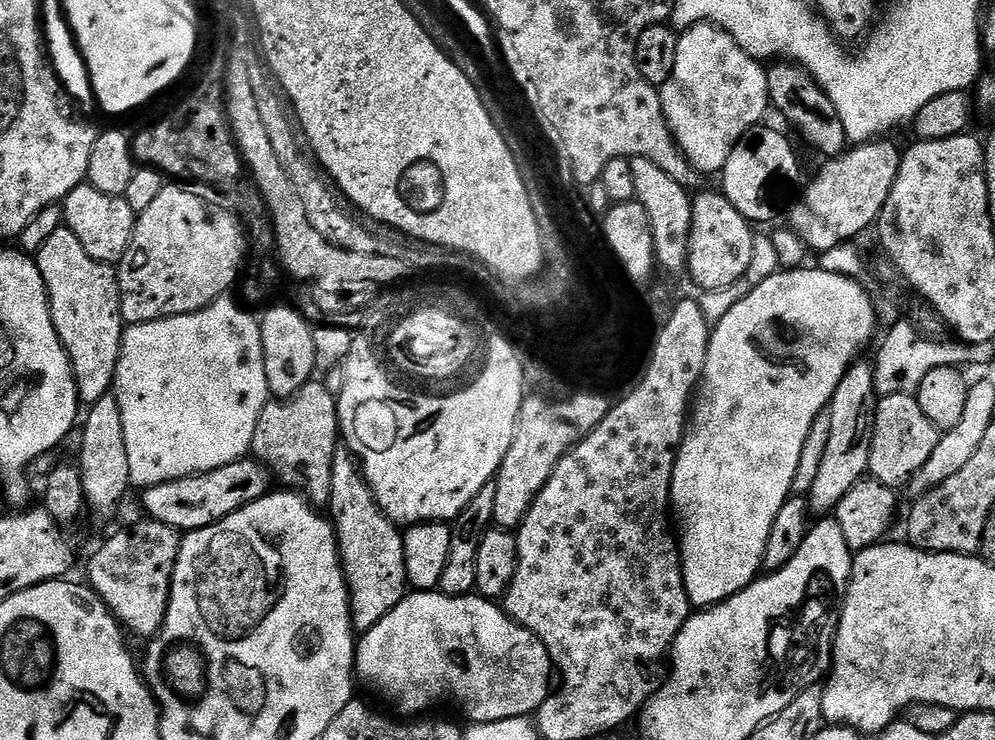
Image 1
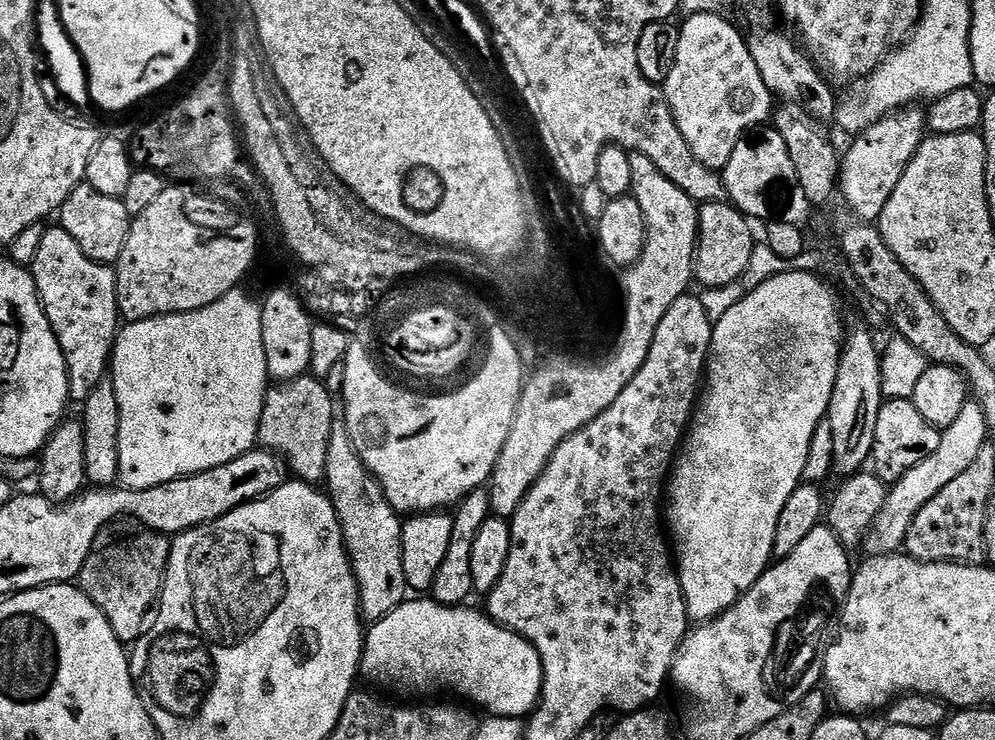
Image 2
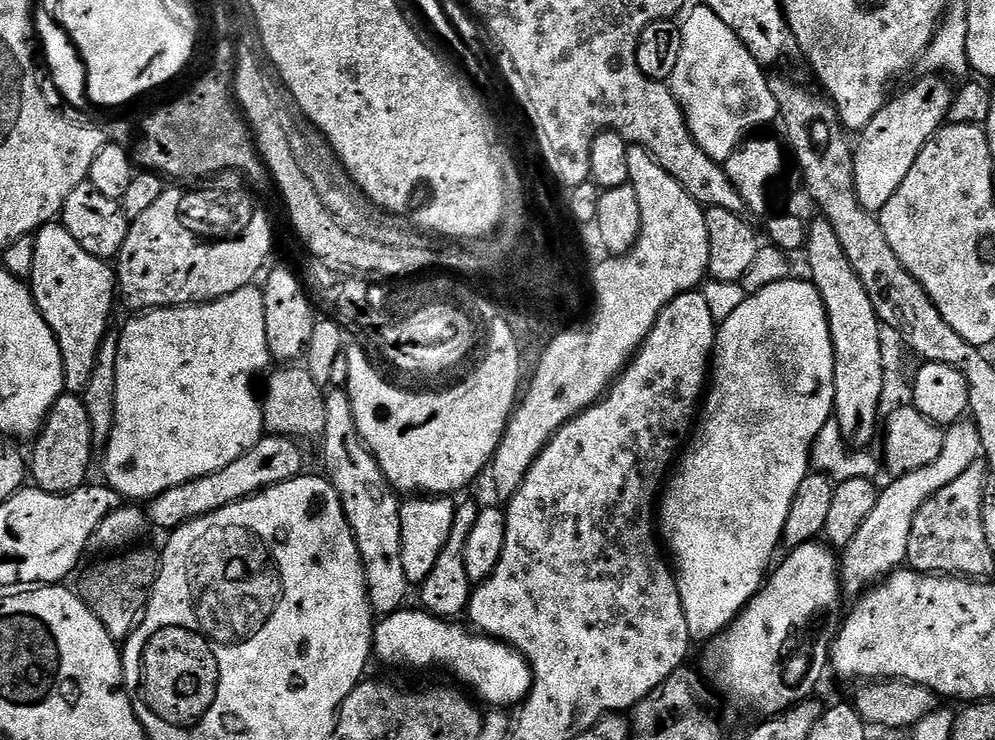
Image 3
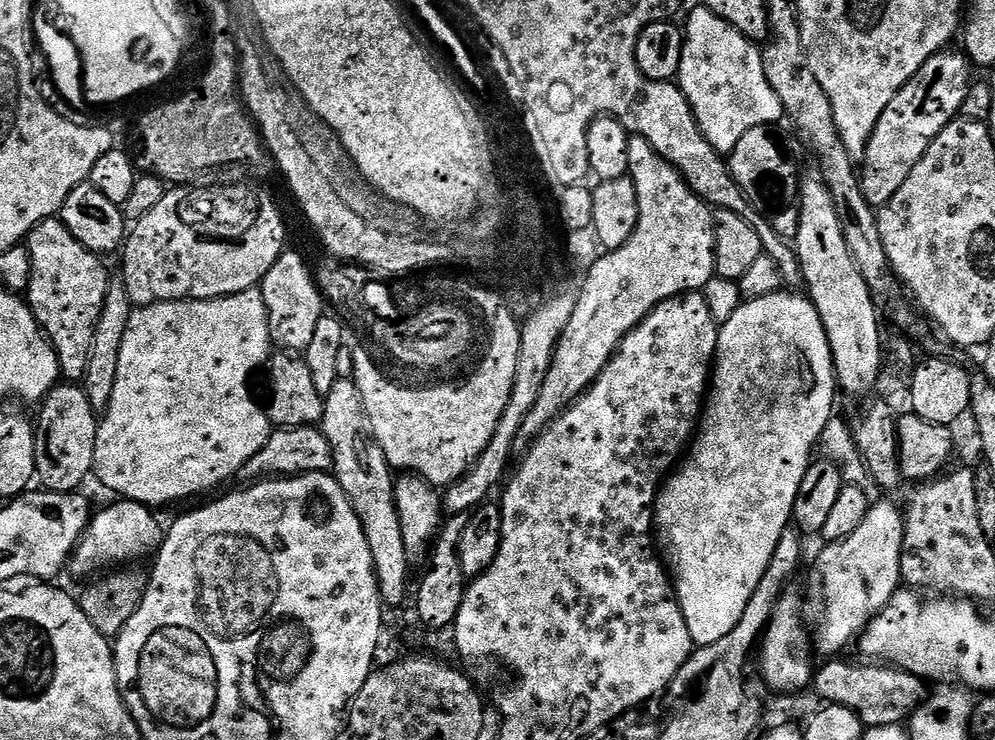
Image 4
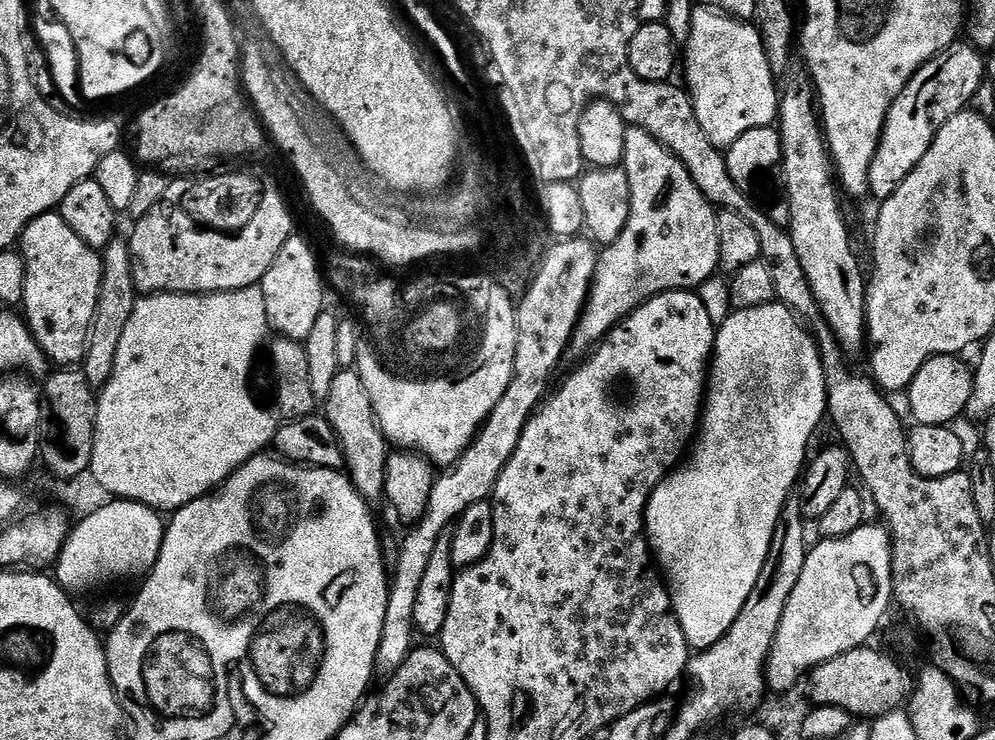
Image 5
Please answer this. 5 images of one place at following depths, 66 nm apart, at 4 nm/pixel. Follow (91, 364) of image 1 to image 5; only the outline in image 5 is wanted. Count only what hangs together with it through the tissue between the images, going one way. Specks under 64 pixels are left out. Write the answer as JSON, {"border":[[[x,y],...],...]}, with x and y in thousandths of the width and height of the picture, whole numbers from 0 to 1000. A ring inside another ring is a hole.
{"border":[[[53,284],[34,295],[26,305],[24,318],[18,326],[18,339],[26,354],[26,397],[22,412],[26,436],[32,453],[40,465],[40,472],[56,495],[76,495],[81,491],[88,472],[88,454],[92,450],[94,419],[98,414],[98,392],[103,386],[103,346],[91,335],[66,300],[59,285]]]}

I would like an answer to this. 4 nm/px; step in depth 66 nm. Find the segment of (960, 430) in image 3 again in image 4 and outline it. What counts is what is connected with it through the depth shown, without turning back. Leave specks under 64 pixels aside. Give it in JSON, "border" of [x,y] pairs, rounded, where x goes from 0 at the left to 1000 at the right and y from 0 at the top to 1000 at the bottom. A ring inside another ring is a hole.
{"border":[[[885,673],[873,685],[866,711],[854,722],[854,727],[837,735],[829,734],[824,753],[820,757],[820,769],[816,773],[816,791],[810,800],[810,811],[820,826],[820,849],[818,843],[818,876],[821,882],[829,881],[829,888],[836,889],[852,869],[859,866],[873,841],[894,814],[894,808],[906,793],[905,750],[909,726],[909,695],[904,685],[899,686],[891,673]]]}

